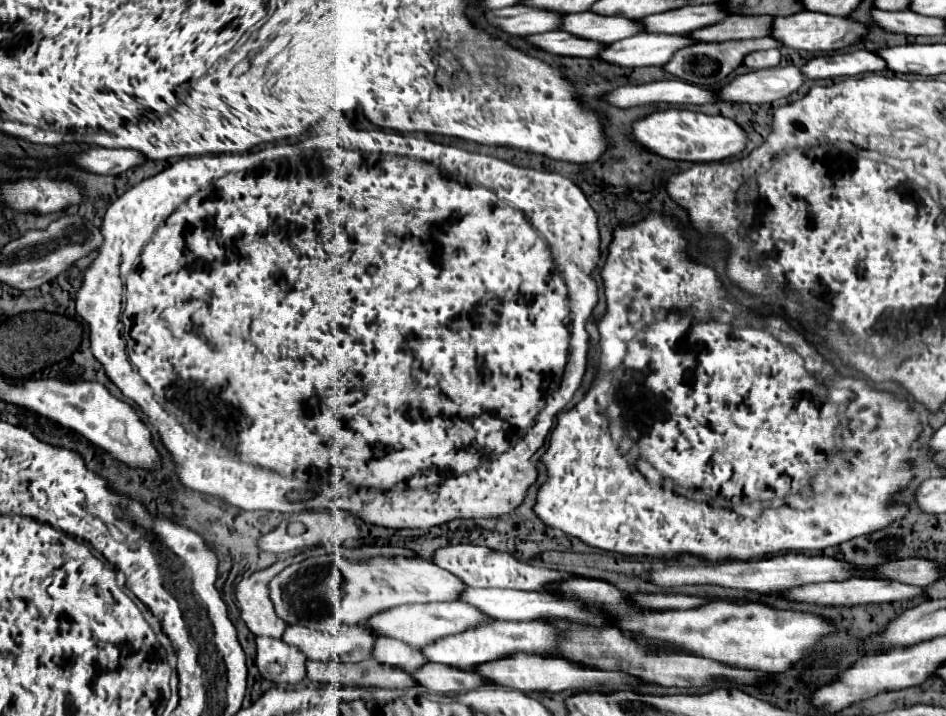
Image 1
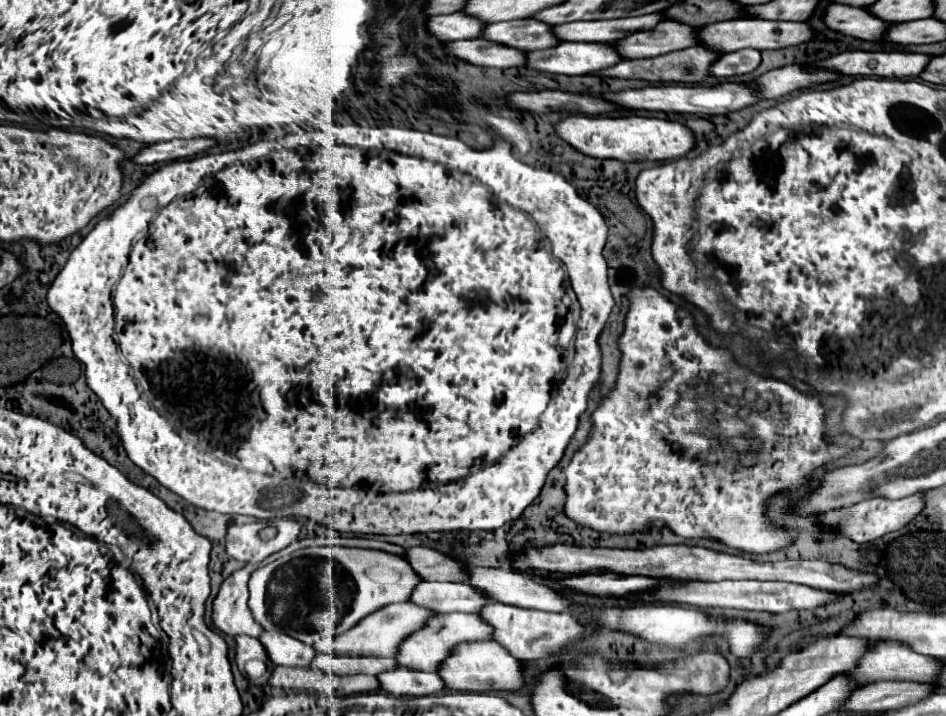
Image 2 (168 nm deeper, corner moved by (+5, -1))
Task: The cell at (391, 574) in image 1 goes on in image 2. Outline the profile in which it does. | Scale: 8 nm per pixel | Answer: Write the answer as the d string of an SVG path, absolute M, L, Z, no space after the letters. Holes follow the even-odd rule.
M342 546L302 548L252 572L248 606L264 630L282 630L308 644L310 624L312 628L322 626L332 634L342 634L370 612L392 602L410 600L410 592L418 582L418 576L414 576L414 570L402 556L382 550Z

